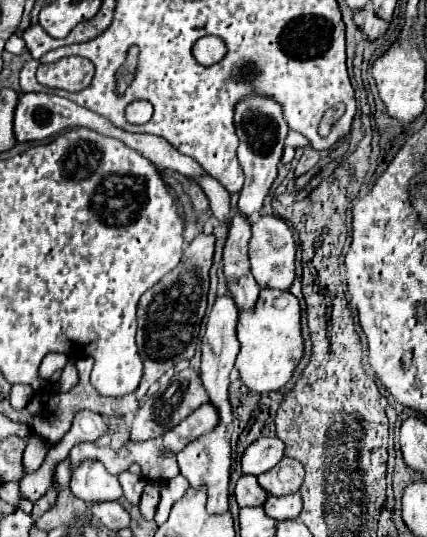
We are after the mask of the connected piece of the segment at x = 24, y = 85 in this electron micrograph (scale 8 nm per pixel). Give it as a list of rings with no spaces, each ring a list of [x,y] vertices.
[[[34,59],[24,64],[24,68],[20,72],[20,88],[22,92],[52,92],[50,88],[42,88],[38,84],[38,80],[36,80],[36,68],[38,68],[38,62]]]

